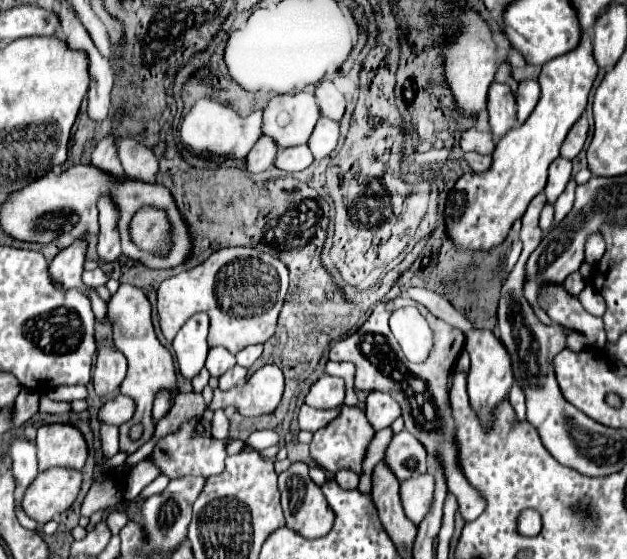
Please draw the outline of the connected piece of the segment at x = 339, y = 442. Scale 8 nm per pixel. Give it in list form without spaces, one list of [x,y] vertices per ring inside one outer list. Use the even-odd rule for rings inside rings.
[[[346,405],[346,411],[342,411],[342,415],[338,419],[334,419],[334,423],[330,423],[330,427],[324,427],[322,431],[314,433],[314,439],[310,443],[310,455],[312,455],[314,463],[326,471],[338,473],[342,469],[348,469],[348,471],[362,475],[362,461],[366,457],[370,441],[374,439],[374,433],[376,431],[368,423],[366,415],[358,407]]]

